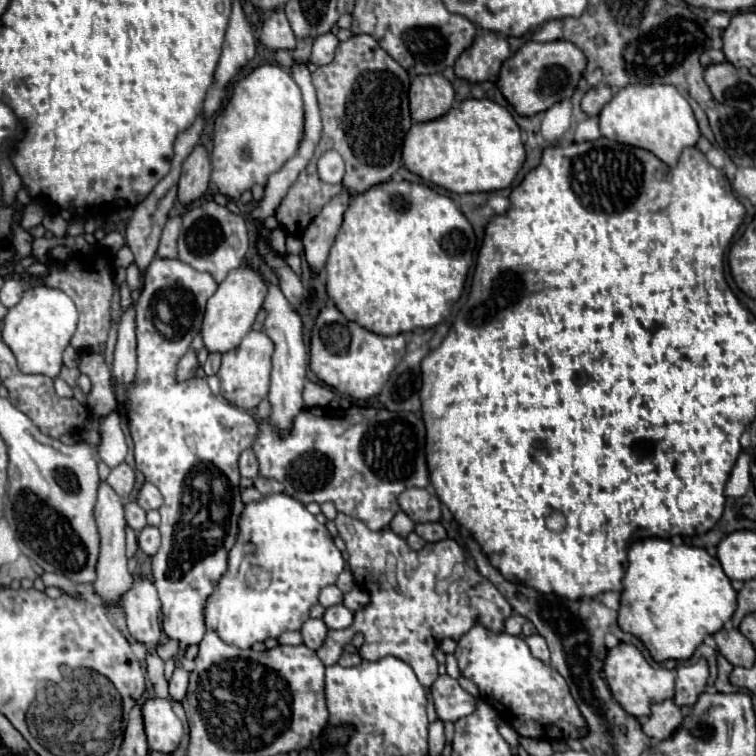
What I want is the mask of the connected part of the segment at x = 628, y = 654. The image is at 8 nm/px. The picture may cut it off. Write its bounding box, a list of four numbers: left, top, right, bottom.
[603,645,675,717]

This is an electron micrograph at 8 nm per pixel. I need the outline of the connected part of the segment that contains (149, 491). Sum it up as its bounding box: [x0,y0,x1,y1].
[137,483,163,511]

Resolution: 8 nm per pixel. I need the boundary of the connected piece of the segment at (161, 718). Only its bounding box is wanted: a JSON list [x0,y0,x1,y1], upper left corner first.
[141,697,183,751]

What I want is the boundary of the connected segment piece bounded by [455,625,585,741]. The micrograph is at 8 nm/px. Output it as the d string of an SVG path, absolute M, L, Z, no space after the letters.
M475 625L457 641L455 659L461 675L479 687L479 697L493 705L503 721L507 721L519 735L533 739L545 737L547 741L571 741L585 733L585 721L571 699L565 679L533 657L523 637L491 633L489 629Z

